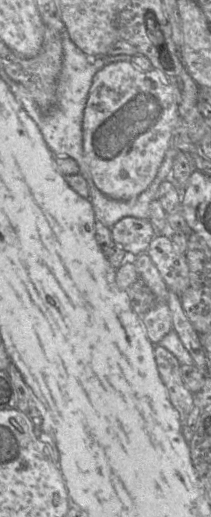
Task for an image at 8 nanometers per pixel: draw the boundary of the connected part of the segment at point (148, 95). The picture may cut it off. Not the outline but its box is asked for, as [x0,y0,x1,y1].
[83,61,179,201]

